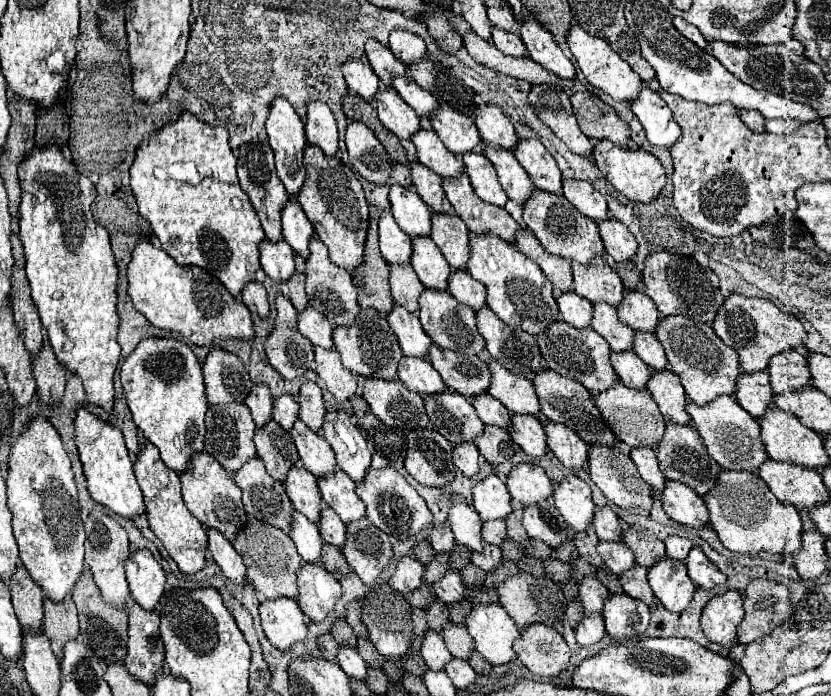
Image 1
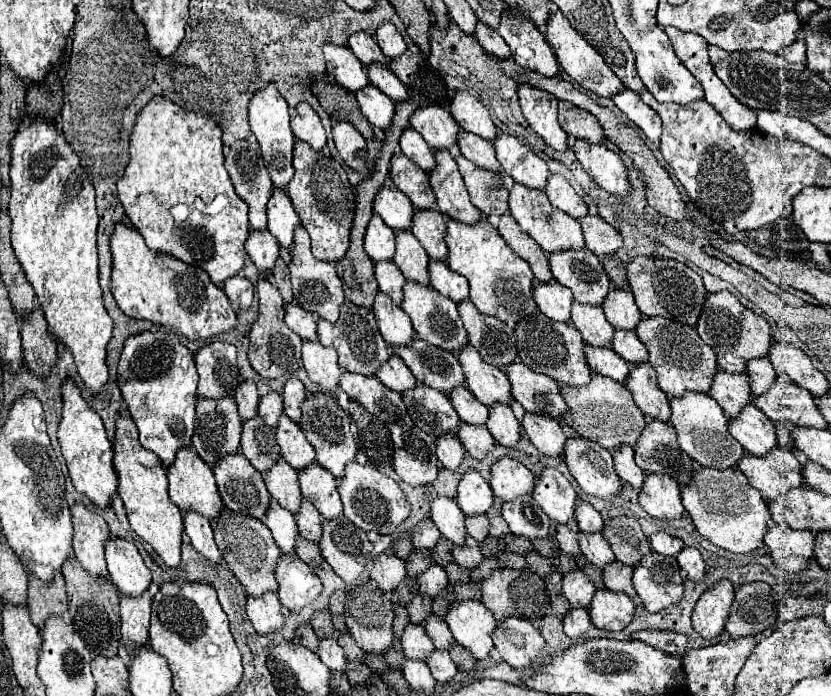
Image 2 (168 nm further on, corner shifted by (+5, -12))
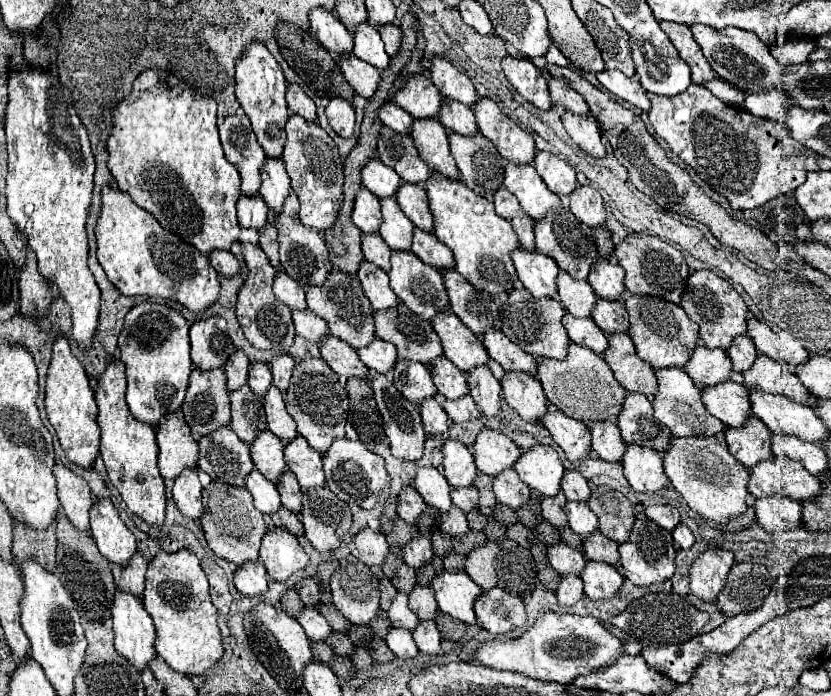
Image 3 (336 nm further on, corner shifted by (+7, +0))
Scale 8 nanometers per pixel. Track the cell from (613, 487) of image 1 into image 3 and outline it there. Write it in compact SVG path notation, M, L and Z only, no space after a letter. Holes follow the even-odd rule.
M561 410L547 412L541 422L549 430L553 440L563 448L569 462L581 464L589 456L591 452L589 426L565 416Z

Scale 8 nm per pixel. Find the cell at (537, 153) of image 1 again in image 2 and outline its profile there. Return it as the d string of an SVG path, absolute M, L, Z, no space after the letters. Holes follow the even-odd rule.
M505 132L497 134L493 146L499 164L515 182L543 190L543 184L547 184L547 176L549 176L545 160L533 154L515 136Z

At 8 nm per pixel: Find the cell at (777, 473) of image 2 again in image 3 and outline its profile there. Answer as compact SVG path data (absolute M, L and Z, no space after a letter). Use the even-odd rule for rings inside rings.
M755 416L743 428L727 428L725 438L727 438L729 452L747 470L751 470L759 462L763 462L763 460L773 456L771 432Z

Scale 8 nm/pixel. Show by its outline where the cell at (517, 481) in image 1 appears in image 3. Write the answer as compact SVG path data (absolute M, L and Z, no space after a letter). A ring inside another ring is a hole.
M485 428L473 444L473 456L479 472L499 476L507 468L513 468L517 456L521 456L521 448L505 434Z

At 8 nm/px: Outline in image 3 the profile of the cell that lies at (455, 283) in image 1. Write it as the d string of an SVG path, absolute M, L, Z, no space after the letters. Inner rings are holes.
M415 228L415 236L413 236L413 246L411 252L423 260L425 264L433 266L435 270L443 272L445 268L455 268L455 260L453 260L453 252L437 240L435 234L431 232L423 232L419 228Z

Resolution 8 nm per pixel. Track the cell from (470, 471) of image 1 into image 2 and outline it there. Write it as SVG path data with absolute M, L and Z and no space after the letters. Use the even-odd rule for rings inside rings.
M441 434L435 438L435 446L437 446L437 458L441 466L447 470L457 470L465 454L459 438L451 434Z

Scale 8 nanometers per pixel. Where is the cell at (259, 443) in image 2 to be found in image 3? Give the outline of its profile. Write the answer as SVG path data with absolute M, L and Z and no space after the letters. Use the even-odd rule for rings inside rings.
M245 384L229 394L231 398L231 430L245 442L253 444L259 432L267 430L267 418L263 410L263 400L257 398Z

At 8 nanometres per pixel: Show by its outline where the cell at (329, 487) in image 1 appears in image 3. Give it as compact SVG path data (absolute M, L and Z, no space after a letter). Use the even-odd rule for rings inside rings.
M297 436L297 440L285 446L285 460L287 468L297 476L303 490L325 486L325 474L321 468L323 456L317 454L303 436Z

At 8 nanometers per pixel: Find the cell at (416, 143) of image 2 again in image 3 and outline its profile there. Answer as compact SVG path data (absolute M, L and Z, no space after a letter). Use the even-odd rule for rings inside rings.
M393 102L385 104L379 110L379 116L385 126L393 128L399 134L409 134L413 128L413 116L409 116L403 108L397 108L397 104L393 104Z

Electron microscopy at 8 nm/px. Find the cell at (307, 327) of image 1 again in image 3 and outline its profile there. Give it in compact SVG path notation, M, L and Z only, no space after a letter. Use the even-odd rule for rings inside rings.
M279 272L279 274L275 276L273 292L275 292L277 300L281 300L283 304L287 304L291 310L305 310L305 308L307 308L303 286L297 284L297 282L295 282L291 276L287 276L285 272Z

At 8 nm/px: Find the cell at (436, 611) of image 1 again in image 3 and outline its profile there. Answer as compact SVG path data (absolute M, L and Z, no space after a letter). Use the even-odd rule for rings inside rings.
M403 564L397 574L393 576L393 586L399 590L399 592L405 592L405 594L411 594L413 588L417 586L417 574L413 568L409 568L407 564Z

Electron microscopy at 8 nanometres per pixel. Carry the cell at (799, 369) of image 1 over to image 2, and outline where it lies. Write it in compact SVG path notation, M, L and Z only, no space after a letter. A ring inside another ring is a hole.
M757 358L757 360L747 362L747 376L749 376L751 394L759 396L767 390L767 386L775 382L777 372L775 368L771 368L771 362L767 358Z

